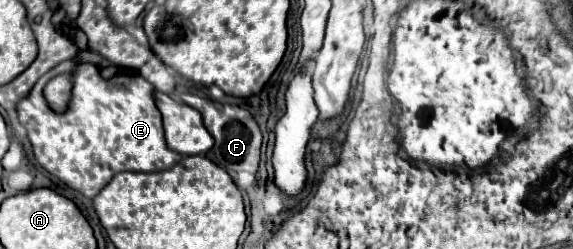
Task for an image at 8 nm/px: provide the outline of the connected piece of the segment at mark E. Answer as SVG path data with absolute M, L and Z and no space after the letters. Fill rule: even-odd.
M62 61L54 69L50 69L46 75L38 79L34 89L28 97L24 97L18 105L18 121L26 127L28 139L32 141L34 157L36 161L54 177L64 181L68 187L84 193L84 197L94 197L100 193L100 189L120 171L162 171L176 165L182 155L172 151L166 145L164 129L162 129L162 115L154 103L154 87L144 79L136 75L116 75L112 79L102 79L100 71L92 63L74 63L74 61ZM70 73L72 75L72 97L68 103L68 109L64 113L56 113L50 109L44 87L46 83L60 75Z

